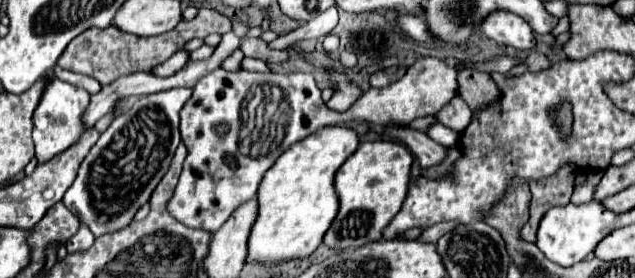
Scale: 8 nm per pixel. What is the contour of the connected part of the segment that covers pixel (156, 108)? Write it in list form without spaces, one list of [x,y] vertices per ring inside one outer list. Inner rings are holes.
[[[181,87],[137,99],[133,107],[113,119],[107,131],[103,131],[99,141],[91,147],[79,167],[77,179],[67,189],[63,203],[81,223],[89,225],[95,237],[123,229],[133,221],[137,209],[149,201],[181,143],[179,111],[189,101],[191,93],[191,89]]]

